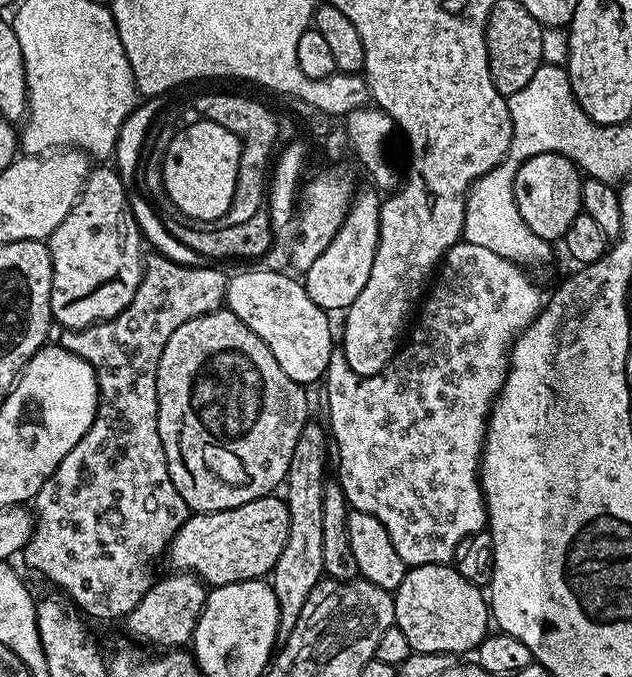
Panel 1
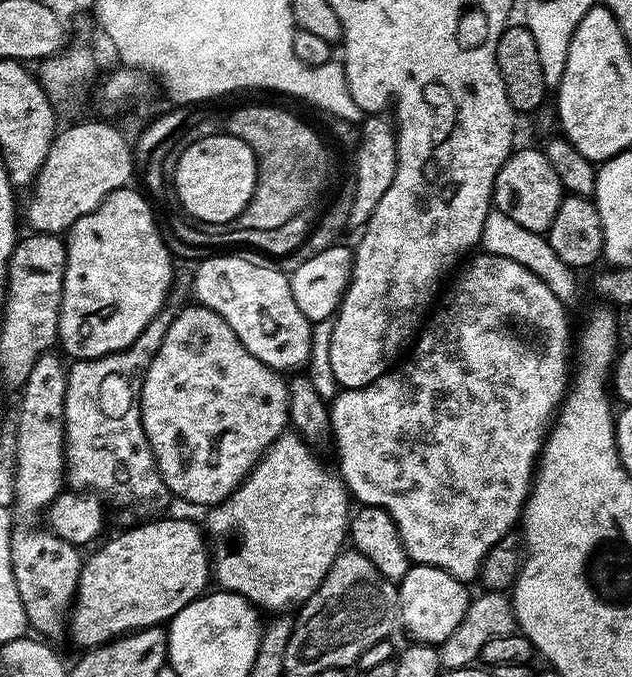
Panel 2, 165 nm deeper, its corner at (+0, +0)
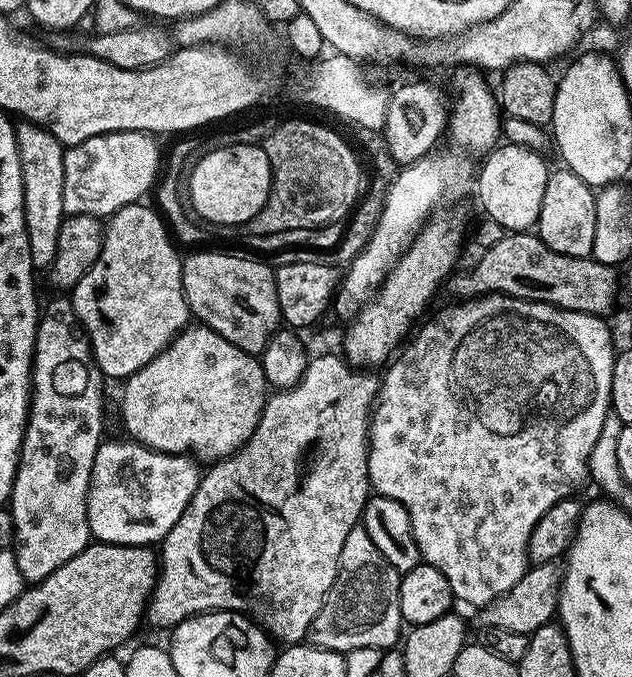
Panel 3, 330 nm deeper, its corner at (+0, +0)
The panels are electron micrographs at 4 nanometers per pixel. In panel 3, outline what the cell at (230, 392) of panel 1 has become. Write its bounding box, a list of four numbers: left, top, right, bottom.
[120,322,270,462]

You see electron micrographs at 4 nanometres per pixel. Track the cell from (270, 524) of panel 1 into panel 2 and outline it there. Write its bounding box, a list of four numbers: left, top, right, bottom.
[66,520,210,650]

